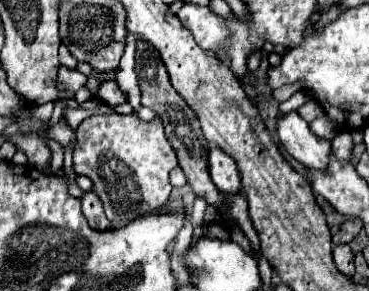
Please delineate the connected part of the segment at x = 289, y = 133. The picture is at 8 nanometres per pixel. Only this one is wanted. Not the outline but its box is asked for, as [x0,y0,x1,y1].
[277,112,331,172]

